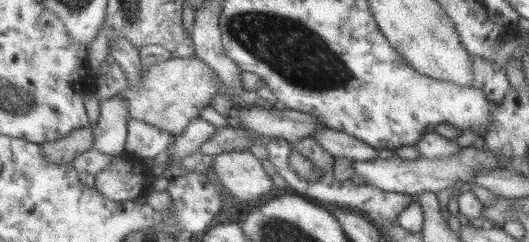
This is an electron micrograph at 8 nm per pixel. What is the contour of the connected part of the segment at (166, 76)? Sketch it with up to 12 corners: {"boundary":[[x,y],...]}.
{"boundary":[[198,55],[171,57],[122,93],[130,118],[174,135],[220,93]]}

